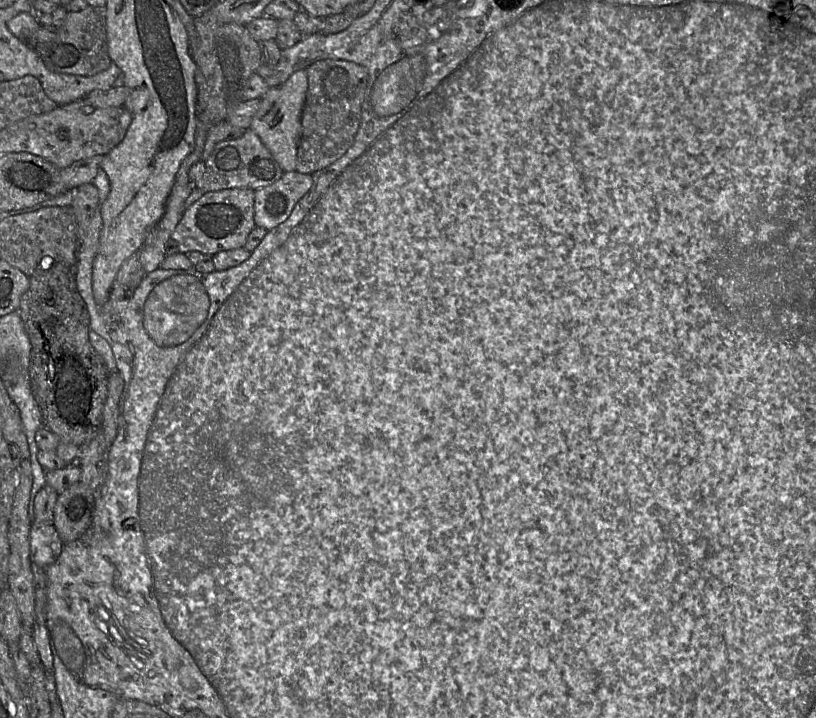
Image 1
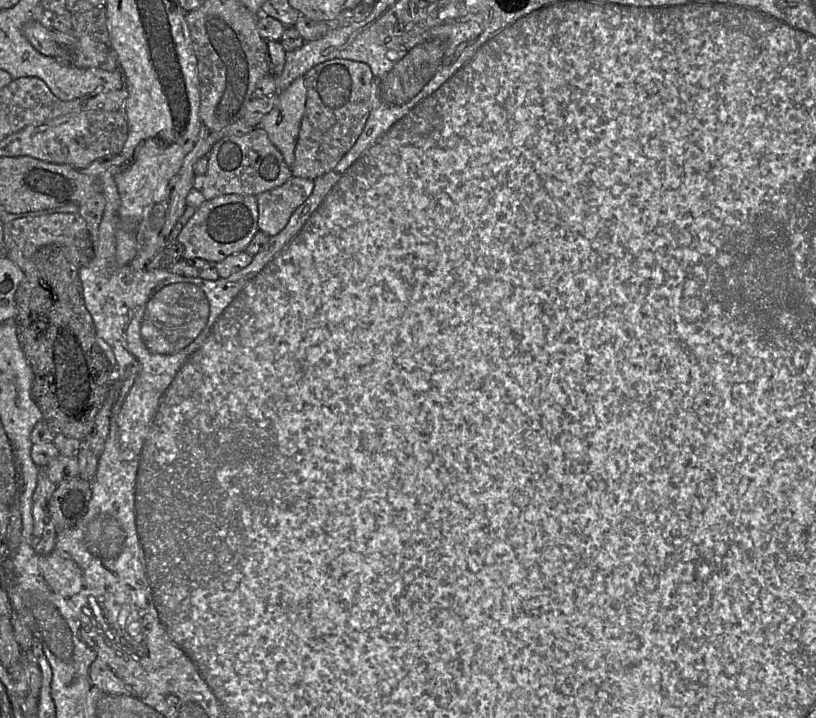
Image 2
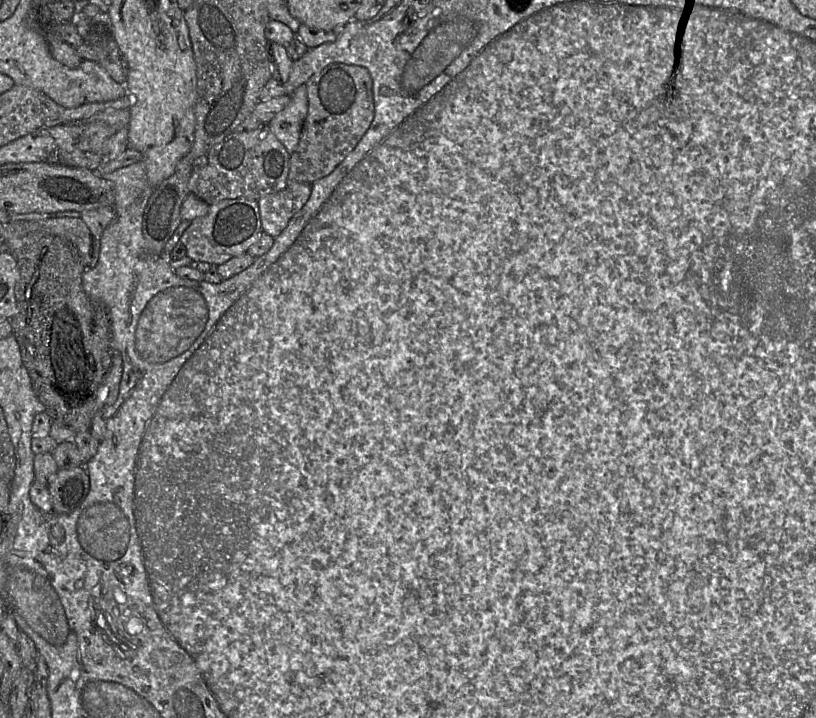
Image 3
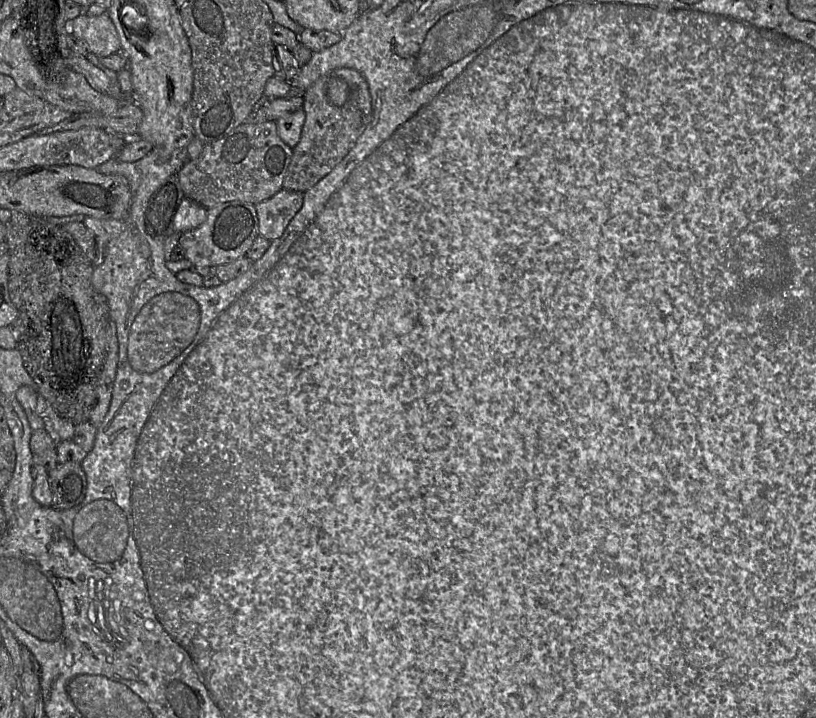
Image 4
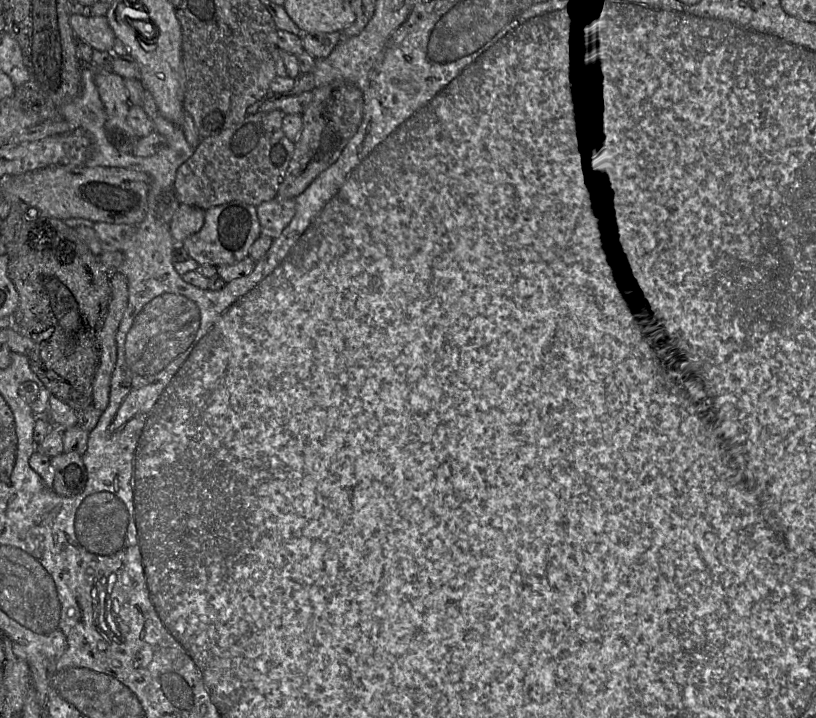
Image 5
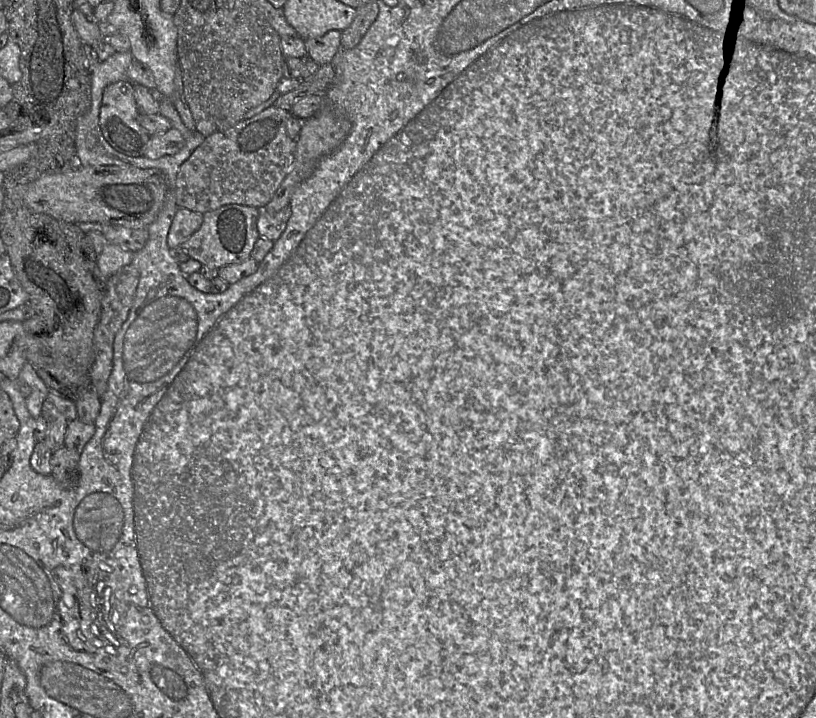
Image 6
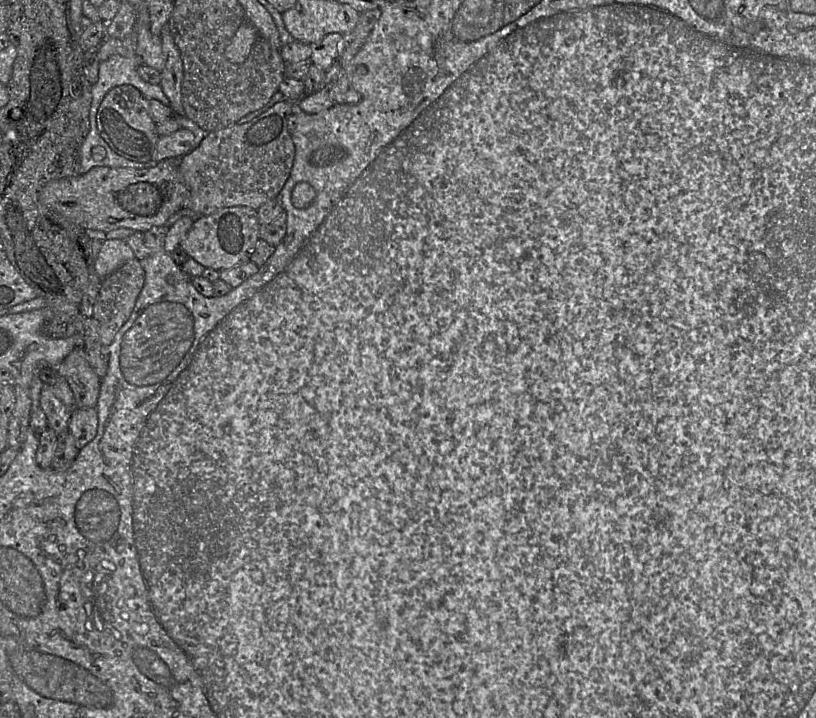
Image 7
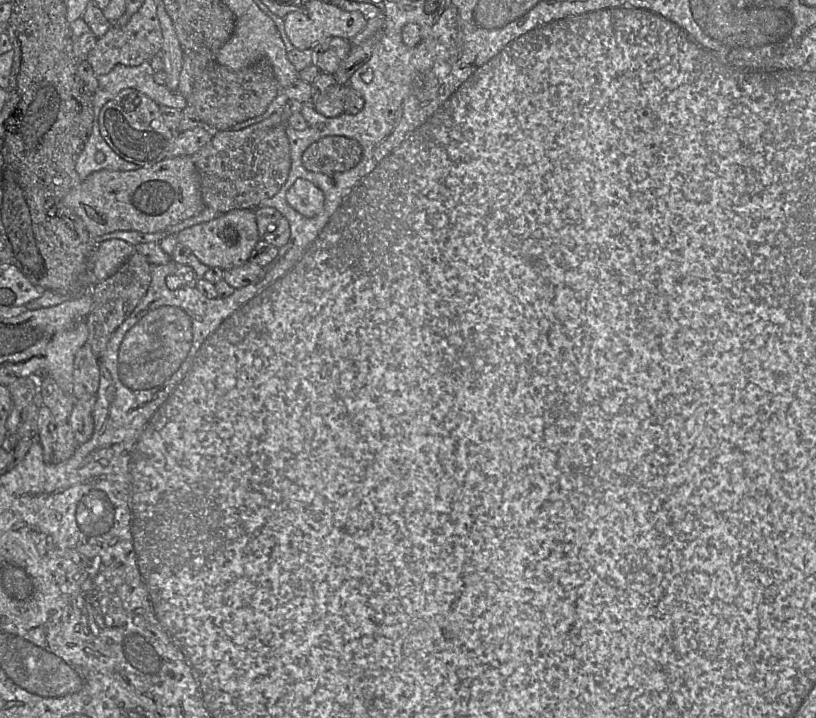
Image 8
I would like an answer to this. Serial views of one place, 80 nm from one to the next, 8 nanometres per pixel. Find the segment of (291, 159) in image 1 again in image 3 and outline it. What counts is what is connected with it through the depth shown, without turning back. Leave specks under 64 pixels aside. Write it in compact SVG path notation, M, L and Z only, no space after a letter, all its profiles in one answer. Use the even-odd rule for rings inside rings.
M303 84L290 94L290 102L287 107L277 113L268 123L273 134L289 154L292 154L297 148L307 108L306 85Z

